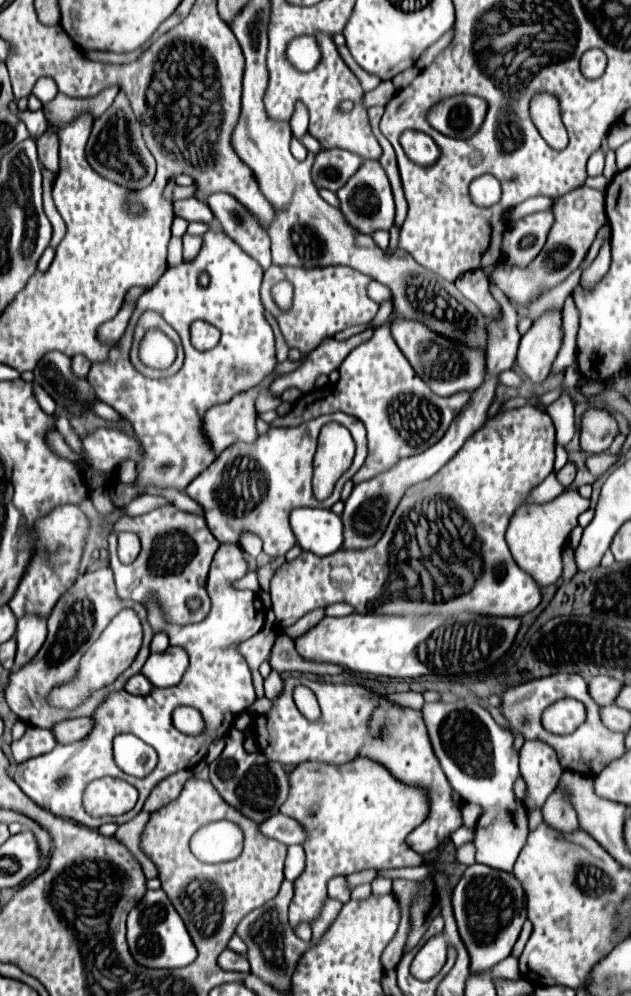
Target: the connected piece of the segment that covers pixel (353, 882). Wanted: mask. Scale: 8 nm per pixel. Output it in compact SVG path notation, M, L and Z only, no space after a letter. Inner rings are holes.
M363 870L363 872L351 874L348 881L349 888L352 890L360 884L373 882L375 874L377 874L375 870Z

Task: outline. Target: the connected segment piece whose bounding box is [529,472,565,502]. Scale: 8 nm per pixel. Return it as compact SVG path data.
M551 472L547 478L545 478L545 482L541 484L541 486L537 486L533 492L531 492L531 496L529 496L529 500L531 502L545 502L545 500L553 500L557 494L561 494L565 488L561 488L561 484L559 484L559 480L557 480L557 476L555 476L555 472Z

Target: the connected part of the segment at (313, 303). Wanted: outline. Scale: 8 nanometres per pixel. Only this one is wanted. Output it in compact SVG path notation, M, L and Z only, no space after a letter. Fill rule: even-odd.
M271 266L265 270L263 286L261 286L261 302L265 310L269 310L289 348L297 348L301 354L313 352L321 344L325 336L333 336L349 326L367 324L373 320L379 308L353 308L353 302L361 302L359 282L349 282L349 266L329 266L329 268L289 268L289 266ZM289 280L295 286L295 308L283 312L275 306L269 290L273 284Z

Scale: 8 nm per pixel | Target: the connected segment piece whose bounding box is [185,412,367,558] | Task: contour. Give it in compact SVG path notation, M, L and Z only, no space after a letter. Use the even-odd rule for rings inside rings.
M335 412L309 420L297 428L271 428L267 434L259 435L257 442L253 444L235 442L225 452L221 452L217 460L185 488L185 492L203 506L207 526L211 528L211 533L220 543L237 544L241 532L255 532L257 536L265 532L265 536L261 536L263 552L269 554L271 558L277 558L285 556L285 552L297 544L289 526L291 510L301 506L330 509L339 500L343 484L351 480L353 474L363 466L365 456L367 456L365 426L357 418L353 420L353 416L349 414ZM327 422L339 422L351 432L357 444L357 454L351 468L339 478L331 498L319 502L315 500L311 490L313 454L319 430ZM199 478L205 478L205 482L201 482L201 488L199 488Z

